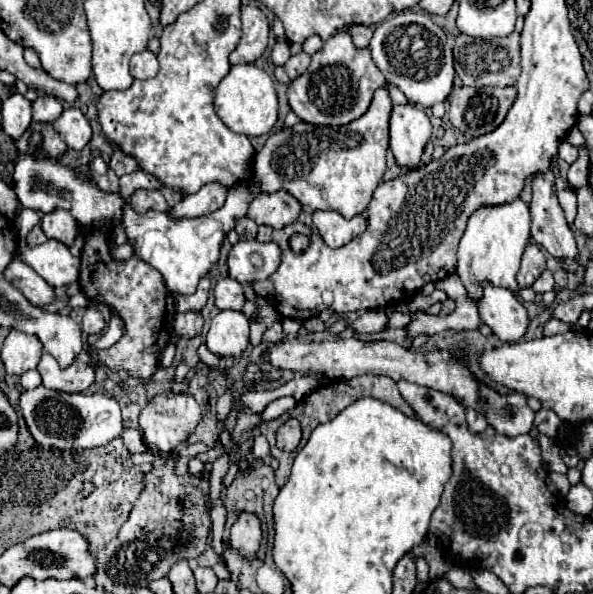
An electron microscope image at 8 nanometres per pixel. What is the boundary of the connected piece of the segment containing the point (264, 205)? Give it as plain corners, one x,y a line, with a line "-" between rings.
276,191
272,195
258,193
248,207
246,217
256,225
268,225
272,229
282,229
298,219
302,205
286,191

